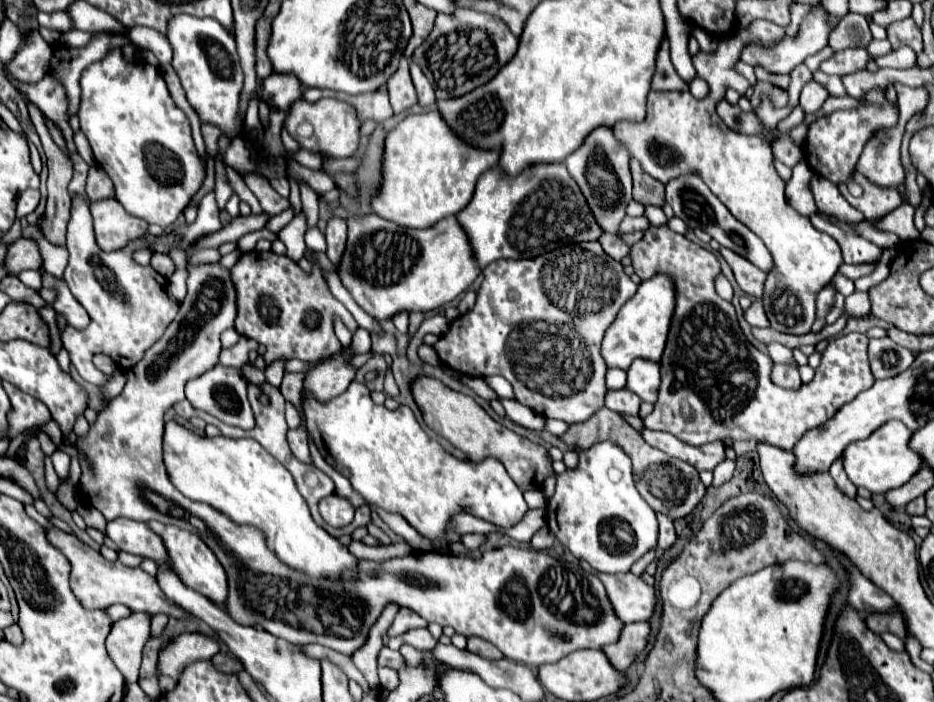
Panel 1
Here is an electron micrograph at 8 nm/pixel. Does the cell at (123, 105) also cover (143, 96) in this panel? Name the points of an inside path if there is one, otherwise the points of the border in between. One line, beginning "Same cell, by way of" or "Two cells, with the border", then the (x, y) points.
Same cell, by way of (133, 100)

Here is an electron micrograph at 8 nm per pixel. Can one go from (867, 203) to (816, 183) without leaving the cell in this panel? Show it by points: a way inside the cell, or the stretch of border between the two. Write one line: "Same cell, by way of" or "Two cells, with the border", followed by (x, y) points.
Two cells, with the border (837, 185), (841, 195), (856, 209), (859, 209), (865, 215), (865, 219)

